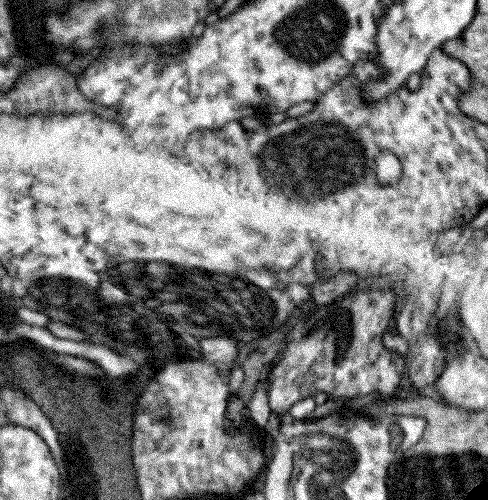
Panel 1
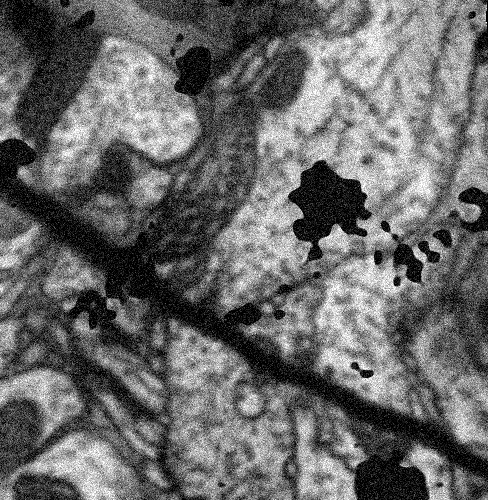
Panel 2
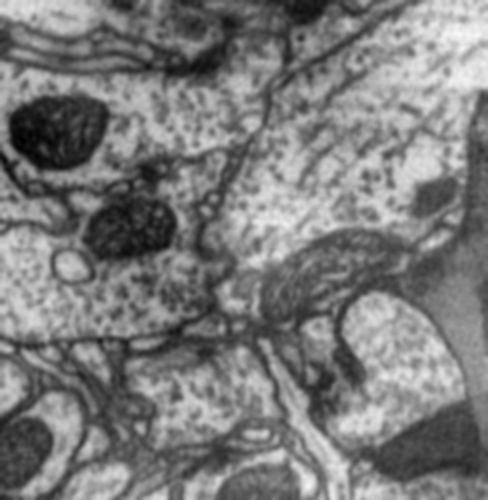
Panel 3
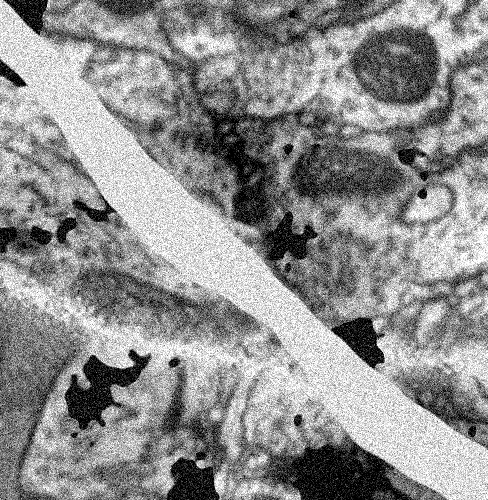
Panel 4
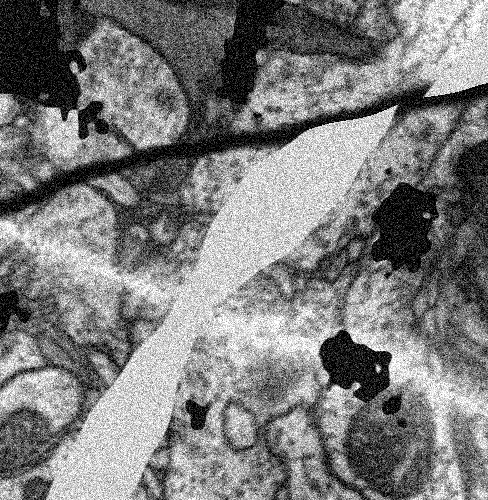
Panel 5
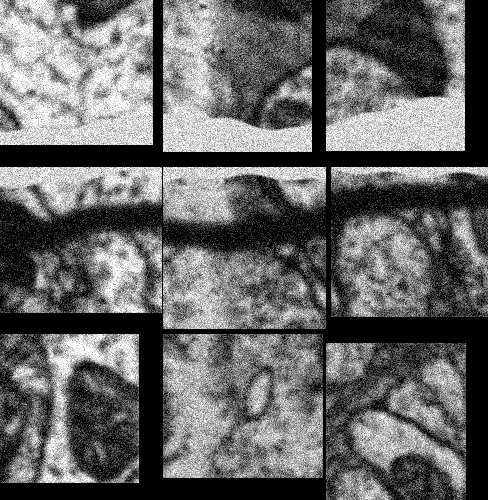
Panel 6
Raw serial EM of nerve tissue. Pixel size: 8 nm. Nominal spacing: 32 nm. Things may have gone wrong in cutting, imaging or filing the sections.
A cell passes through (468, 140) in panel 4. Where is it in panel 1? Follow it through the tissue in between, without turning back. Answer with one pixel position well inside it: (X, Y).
(438, 1)

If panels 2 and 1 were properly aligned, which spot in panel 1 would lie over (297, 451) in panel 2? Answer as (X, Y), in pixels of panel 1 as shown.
(397, 87)

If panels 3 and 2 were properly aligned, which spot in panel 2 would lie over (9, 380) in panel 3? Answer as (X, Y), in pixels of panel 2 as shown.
(96, 456)

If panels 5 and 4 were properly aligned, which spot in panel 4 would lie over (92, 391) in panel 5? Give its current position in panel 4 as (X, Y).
(452, 324)

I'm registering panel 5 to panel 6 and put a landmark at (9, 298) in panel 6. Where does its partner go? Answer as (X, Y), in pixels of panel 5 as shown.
(476, 328)

